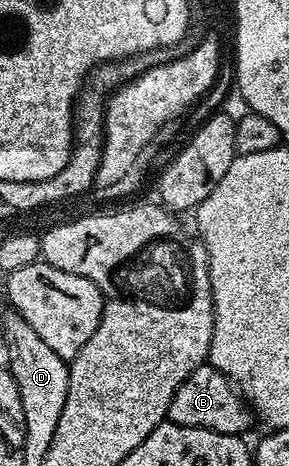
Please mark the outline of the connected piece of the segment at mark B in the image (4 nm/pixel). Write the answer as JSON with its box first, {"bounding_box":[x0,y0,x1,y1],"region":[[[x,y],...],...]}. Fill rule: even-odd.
{"bounding_box":[167,364,254,436],"region":[[[205,364],[194,368],[194,372],[180,385],[178,392],[174,392],[167,421],[186,428],[210,428],[214,432],[244,436],[254,423],[254,414],[234,383],[211,364]]]}

